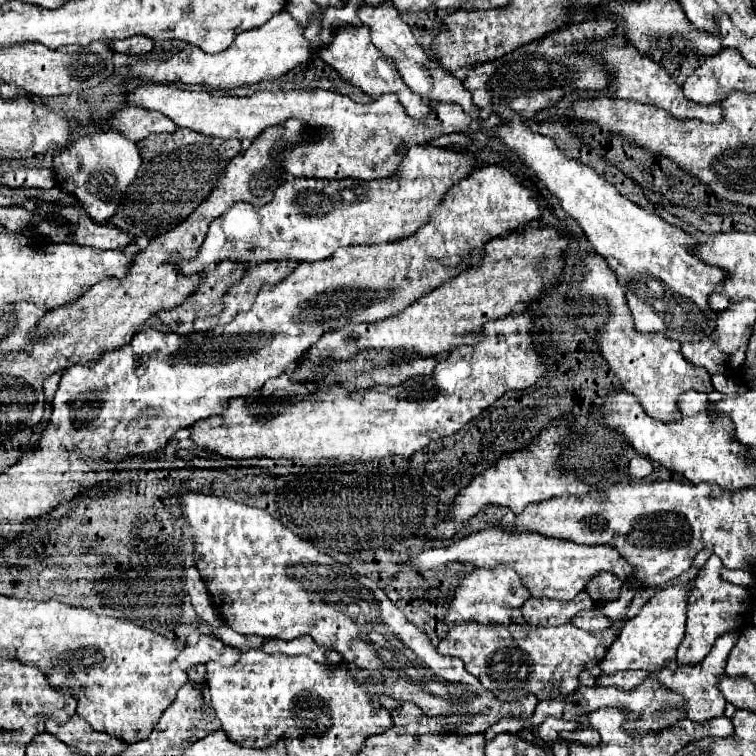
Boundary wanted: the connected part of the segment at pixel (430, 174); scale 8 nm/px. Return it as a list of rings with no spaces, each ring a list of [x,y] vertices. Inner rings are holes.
[[[414,146],[414,148],[410,148],[410,150],[404,154],[402,162],[398,164],[398,174],[392,174],[392,176],[388,176],[388,178],[376,178],[376,180],[356,180],[356,178],[354,178],[354,180],[292,178],[292,180],[282,182],[282,184],[276,188],[272,202],[268,202],[268,204],[264,204],[264,206],[252,206],[250,202],[234,202],[234,204],[226,210],[226,214],[218,216],[218,218],[210,224],[208,234],[206,234],[206,238],[204,238],[202,246],[198,248],[196,258],[186,260],[186,258],[182,258],[180,254],[172,254],[172,256],[170,256],[170,264],[172,264],[172,266],[180,272],[180,274],[190,276],[190,274],[204,272],[208,266],[218,264],[218,262],[222,262],[222,260],[242,262],[242,264],[248,264],[248,266],[256,266],[256,264],[260,264],[260,262],[282,262],[282,260],[292,260],[292,262],[302,262],[302,260],[318,260],[312,262],[322,262],[324,258],[330,258],[330,256],[332,256],[332,254],[336,254],[338,250],[346,250],[346,248],[350,248],[350,246],[386,244],[386,242],[392,242],[394,240],[398,240],[398,238],[406,238],[408,234],[414,234],[414,230],[418,230],[418,226],[422,226],[422,222],[428,222],[432,208],[434,208],[434,206],[436,206],[442,198],[444,198],[446,190],[448,190],[452,184],[456,184],[456,182],[460,182],[462,178],[466,178],[472,170],[474,170],[474,160],[472,160],[470,156],[466,156],[466,154],[456,154],[456,152],[452,152],[452,150],[446,150],[446,148],[434,148],[434,146]]]

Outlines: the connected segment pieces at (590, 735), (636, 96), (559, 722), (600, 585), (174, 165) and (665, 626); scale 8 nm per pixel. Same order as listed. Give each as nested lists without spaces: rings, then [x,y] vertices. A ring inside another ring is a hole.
[[[582,726],[582,730],[576,730],[574,734],[566,734],[566,738],[574,738],[576,742],[586,742],[588,746],[598,744],[598,734],[594,734],[594,730],[590,730],[588,726]]]
[[[632,46],[608,48],[608,50],[602,52],[602,60],[612,68],[614,96],[616,98],[658,106],[658,108],[670,112],[674,118],[680,118],[680,120],[686,120],[686,118],[698,118],[698,120],[704,120],[704,122],[720,122],[722,120],[722,110],[720,110],[718,104],[702,106],[702,104],[690,102],[682,94],[682,88],[670,78],[670,74],[658,62],[654,62],[652,58],[640,56],[638,50],[634,50]]]
[[[546,718],[538,728],[534,728],[534,732],[540,736],[540,740],[544,742],[558,742],[560,732],[562,730],[576,730],[578,722],[574,720],[566,720],[566,718]]]
[[[602,572],[590,578],[590,584],[586,586],[586,592],[596,602],[606,602],[612,598],[618,598],[622,588],[622,580],[610,572]]]
[[[178,126],[174,132],[146,136],[138,148],[144,160],[142,168],[110,224],[130,236],[158,236],[184,222],[210,196],[228,162],[242,150],[242,142],[204,136]]]
[[[694,578],[688,582],[676,582],[670,586],[664,586],[660,590],[656,590],[656,594],[644,602],[644,606],[640,608],[640,612],[632,618],[626,620],[618,638],[612,642],[612,646],[608,648],[608,654],[604,656],[604,660],[600,662],[600,668],[604,674],[616,674],[620,670],[646,670],[646,672],[654,672],[660,670],[662,666],[672,668],[676,666],[676,650],[684,638],[684,626],[686,626],[686,606],[688,606],[688,594],[692,590]]]

